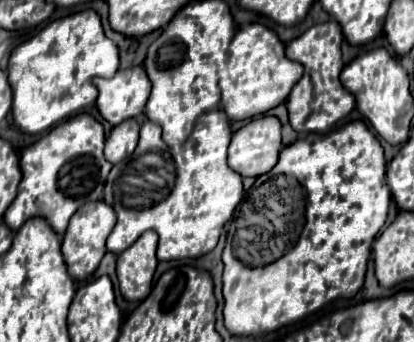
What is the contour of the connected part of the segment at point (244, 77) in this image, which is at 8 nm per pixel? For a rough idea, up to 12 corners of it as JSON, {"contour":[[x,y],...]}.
{"contour":[[237,29],[217,63],[231,121],[281,105],[303,75],[277,33]]}

